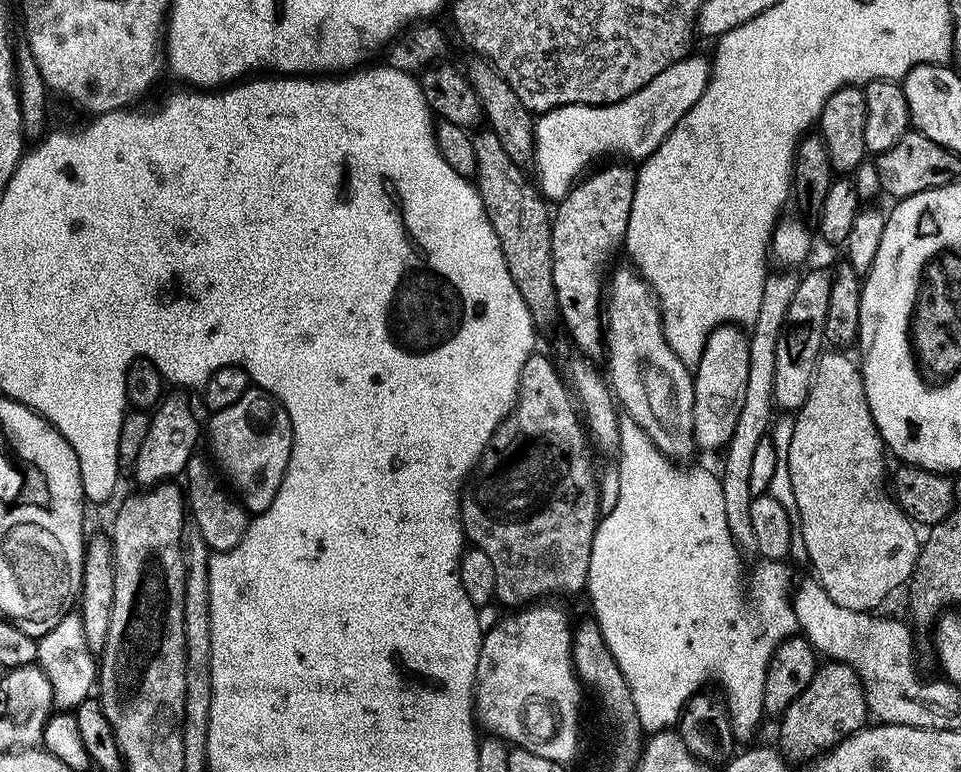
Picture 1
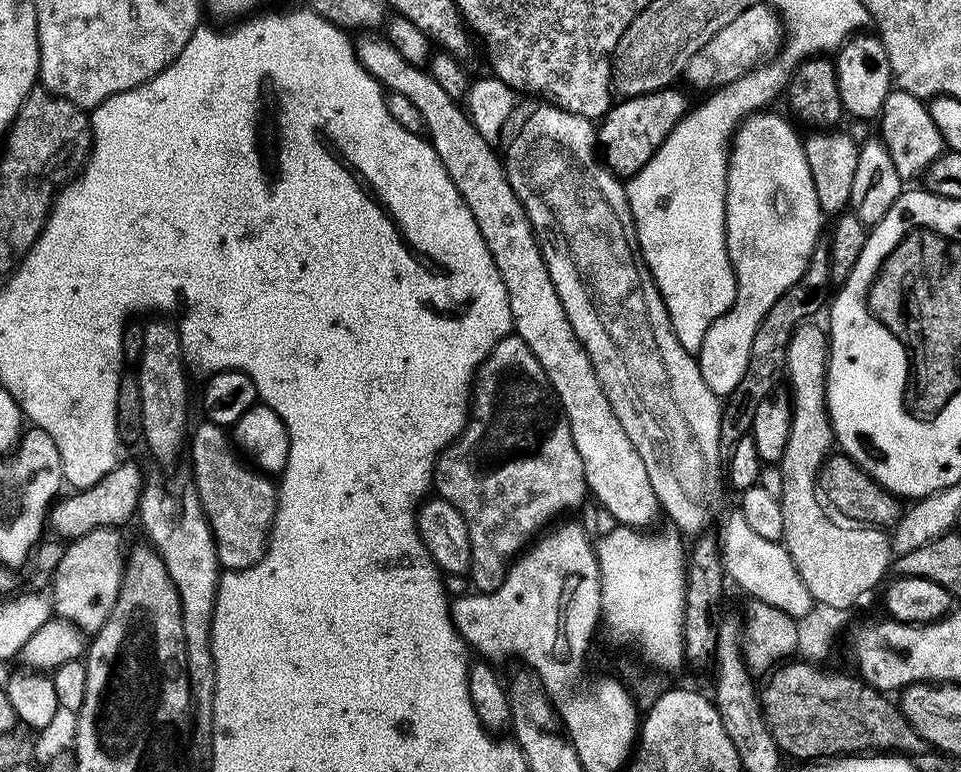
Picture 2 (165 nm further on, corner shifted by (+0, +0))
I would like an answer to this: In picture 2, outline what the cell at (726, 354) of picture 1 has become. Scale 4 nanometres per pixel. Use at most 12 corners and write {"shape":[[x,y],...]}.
{"shape":[[773,110],[728,149],[732,309],[702,378],[727,398],[766,310],[802,278],[822,213],[802,136]]}

